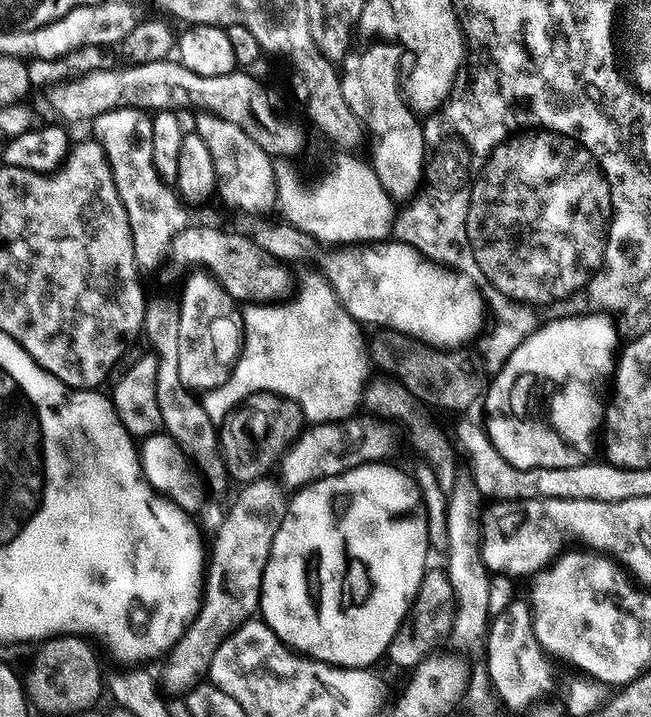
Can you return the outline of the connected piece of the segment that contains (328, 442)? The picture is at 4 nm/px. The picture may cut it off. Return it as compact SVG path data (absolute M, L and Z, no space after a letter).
M357 414L334 424L312 424L305 427L278 461L279 483L285 489L299 490L322 478L330 478L334 474L356 468L359 464L385 461L388 458L386 456L396 448L396 436L391 426L391 423L383 419Z

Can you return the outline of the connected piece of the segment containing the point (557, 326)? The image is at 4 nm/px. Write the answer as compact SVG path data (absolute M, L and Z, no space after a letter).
M581 314L579 316L567 316L561 320L549 320L548 323L540 325L534 330L534 334L530 334L518 346L518 350L514 350L510 354L510 358L506 358L506 362L501 368L495 369L493 378L487 385L486 391L482 396L482 405L484 404L484 412L488 415L486 419L486 431L488 433L488 441L498 450L498 454L502 454L502 458L506 458L506 462L510 462L510 466L518 466L519 468L533 468L534 466L582 466L589 463L593 459L592 451L597 451L598 437L602 432L604 422L604 413L606 411L606 396L604 400L604 387L609 387L610 381L614 376L614 369L618 363L618 344L616 348L616 328L618 324L615 319L612 320L608 314Z

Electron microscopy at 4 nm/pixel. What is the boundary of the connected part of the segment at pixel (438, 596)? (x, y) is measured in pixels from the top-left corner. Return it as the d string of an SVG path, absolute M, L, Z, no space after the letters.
M429 567L424 573L422 582L418 586L418 594L394 638L390 642L386 653L387 659L392 659L400 668L411 670L431 656L433 652L445 643L446 637L452 631L454 614L456 613L456 599L454 598L454 586L450 584L450 578L443 567Z

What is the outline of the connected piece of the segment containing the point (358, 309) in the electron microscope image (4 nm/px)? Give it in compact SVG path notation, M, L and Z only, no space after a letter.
M397 240L372 241L367 245L342 246L324 252L317 267L323 271L340 304L356 323L406 333L441 349L467 345L468 340L474 340L481 333L484 316L486 322L486 301L475 282L459 270L435 264L410 245Z

